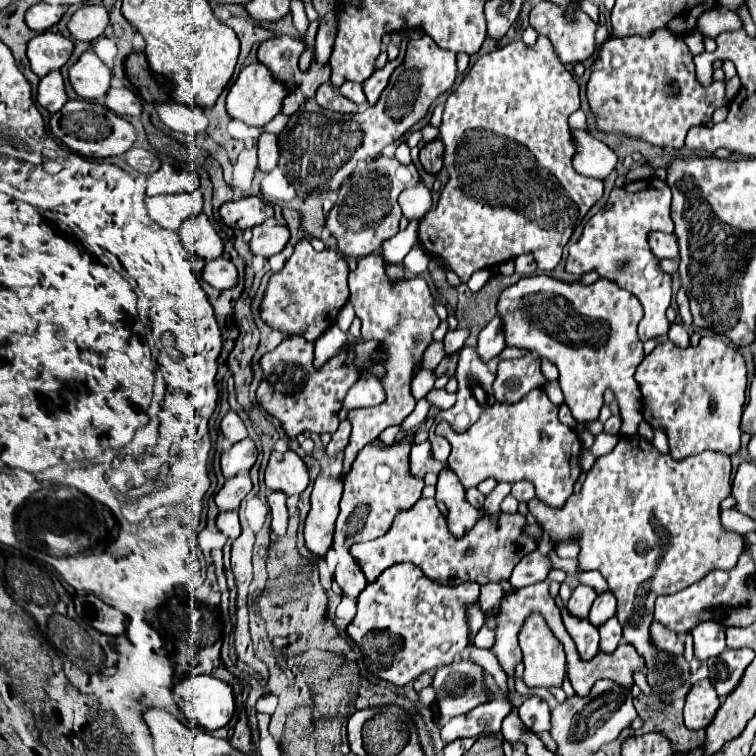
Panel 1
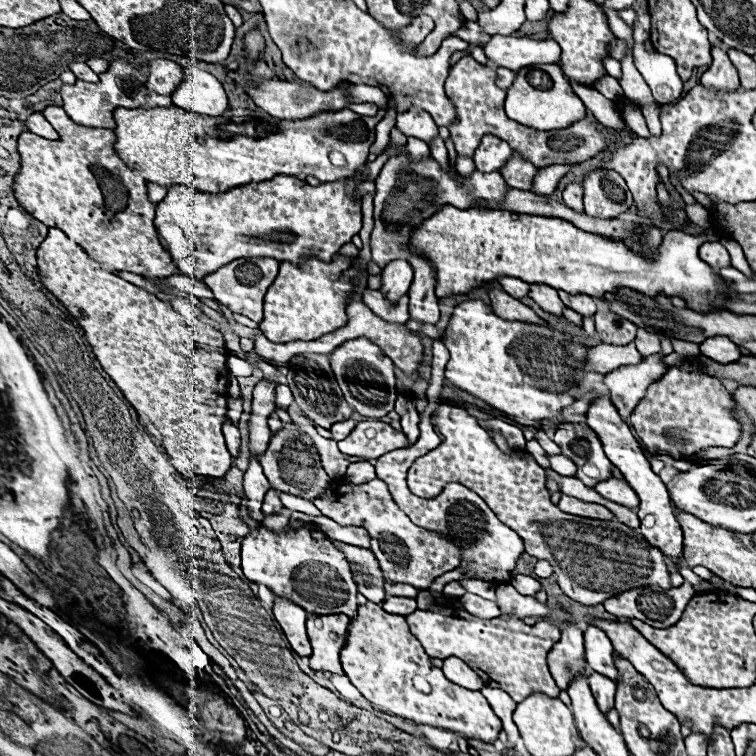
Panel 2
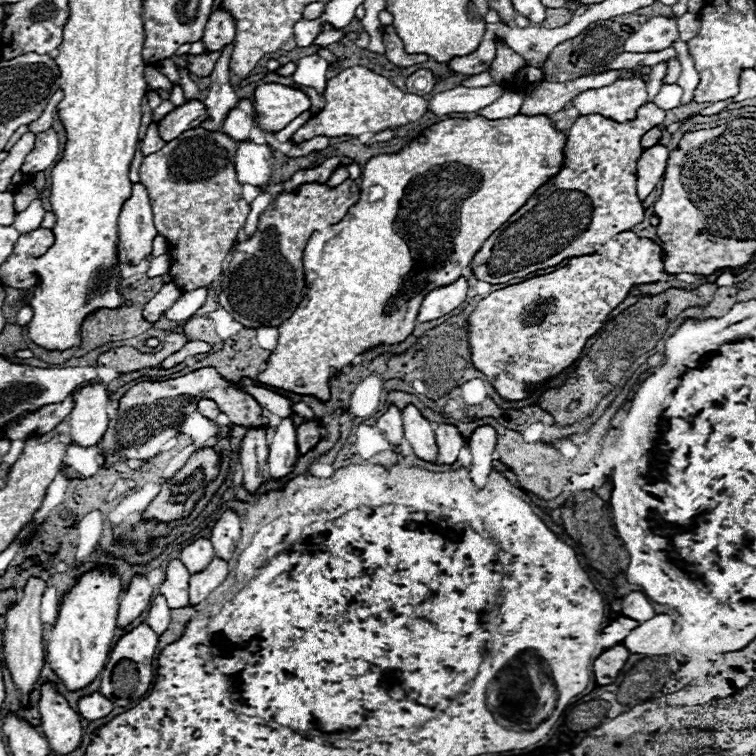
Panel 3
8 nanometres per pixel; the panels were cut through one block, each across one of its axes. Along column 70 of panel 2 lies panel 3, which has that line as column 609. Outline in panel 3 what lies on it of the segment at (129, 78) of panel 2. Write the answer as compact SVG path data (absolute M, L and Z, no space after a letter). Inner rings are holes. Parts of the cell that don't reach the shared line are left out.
M640 66L632 70L630 78L618 78L610 86L578 94L572 104L586 116L604 114L606 118L612 118L616 122L634 120L638 108L648 102L644 76L648 76L650 72L650 68Z

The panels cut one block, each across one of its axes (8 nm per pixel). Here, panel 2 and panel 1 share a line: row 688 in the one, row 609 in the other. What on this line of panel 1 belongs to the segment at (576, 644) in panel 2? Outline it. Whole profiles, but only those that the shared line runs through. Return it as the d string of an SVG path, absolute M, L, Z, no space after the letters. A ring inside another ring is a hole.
M560 596L555 598L555 602L562 612L562 620L564 620L568 634L576 642L580 660L592 660L598 654L598 630L592 628L592 624L588 624L586 620L574 620L574 616L568 614Z

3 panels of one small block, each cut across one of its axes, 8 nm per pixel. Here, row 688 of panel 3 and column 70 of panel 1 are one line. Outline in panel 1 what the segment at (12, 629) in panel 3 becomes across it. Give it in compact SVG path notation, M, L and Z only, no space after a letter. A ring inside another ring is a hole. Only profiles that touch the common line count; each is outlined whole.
M84 4L78 12L72 14L72 18L68 22L68 32L76 40L92 42L94 38L104 34L108 22L110 22L110 18L108 18L108 10L104 6Z

